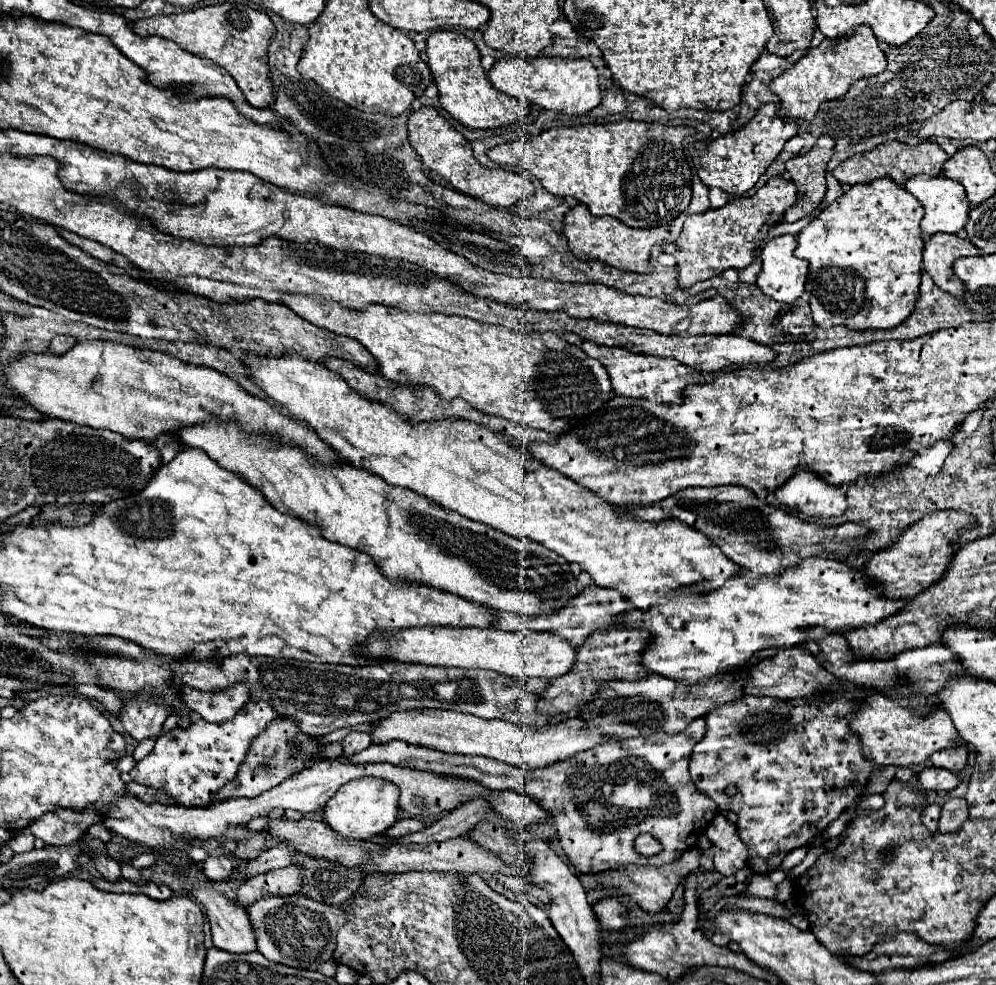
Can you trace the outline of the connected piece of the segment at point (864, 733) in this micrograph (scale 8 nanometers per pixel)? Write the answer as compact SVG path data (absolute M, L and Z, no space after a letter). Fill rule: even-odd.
M868 691L862 693L862 705L858 705L854 721L850 721L850 729L858 733L862 741L862 751L876 765L894 765L894 767L910 767L924 763L932 753L940 749L950 749L958 739L958 733L952 725L952 719L946 711L936 709L930 717L912 715L910 709L904 709L896 699L888 695Z

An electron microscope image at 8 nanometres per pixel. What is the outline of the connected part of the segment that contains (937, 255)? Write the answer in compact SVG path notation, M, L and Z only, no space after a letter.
M932 235L924 247L924 269L932 281L950 295L962 295L964 283L954 275L952 263L958 257L980 255L980 249L974 247L968 239L958 235Z

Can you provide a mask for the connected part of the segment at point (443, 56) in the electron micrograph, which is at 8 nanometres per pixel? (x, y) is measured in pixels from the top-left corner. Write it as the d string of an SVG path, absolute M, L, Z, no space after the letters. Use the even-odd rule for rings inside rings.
M434 31L426 39L426 59L436 81L442 107L470 129L492 129L524 117L524 101L498 91L480 65L478 47L462 31Z

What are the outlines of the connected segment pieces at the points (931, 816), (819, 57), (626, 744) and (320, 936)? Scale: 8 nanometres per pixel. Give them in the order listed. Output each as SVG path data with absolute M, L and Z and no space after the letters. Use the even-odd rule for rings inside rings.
M931 804L925 807L921 813L921 820L927 829L935 833L937 832L938 819L940 817L941 806Z
M860 25L858 27L858 33L854 33L852 37L844 37L844 39L824 39L818 47L810 47L806 51L806 55L794 63L790 69L786 69L780 77L772 79L770 83L770 89L780 97L780 117L784 119L812 119L820 107L822 101L830 101L830 99L838 99L842 97L852 81L856 79L862 79L862 77L872 77L872 75L878 75L886 69L886 55L882 53L880 45L878 45L878 39L874 37L872 29L868 25Z
M700 717L678 735L652 733L648 737L612 739L566 761L534 771L522 771L486 757L446 755L404 741L370 745L348 759L352 763L392 763L398 767L466 777L488 789L524 791L550 811L560 835L560 845L572 865L580 873L600 873L602 869L618 869L618 865L668 865L670 861L678 861L684 851L696 847L702 833L718 815L718 805L696 791L688 773L692 747L704 733L706 721ZM640 833L654 835L662 843L662 851L652 857L636 853L634 841Z
M298 893L288 897L264 897L250 905L248 915L256 929L258 951L270 961L298 969L318 969L330 961L336 949L336 933L346 921L340 907L314 903Z

